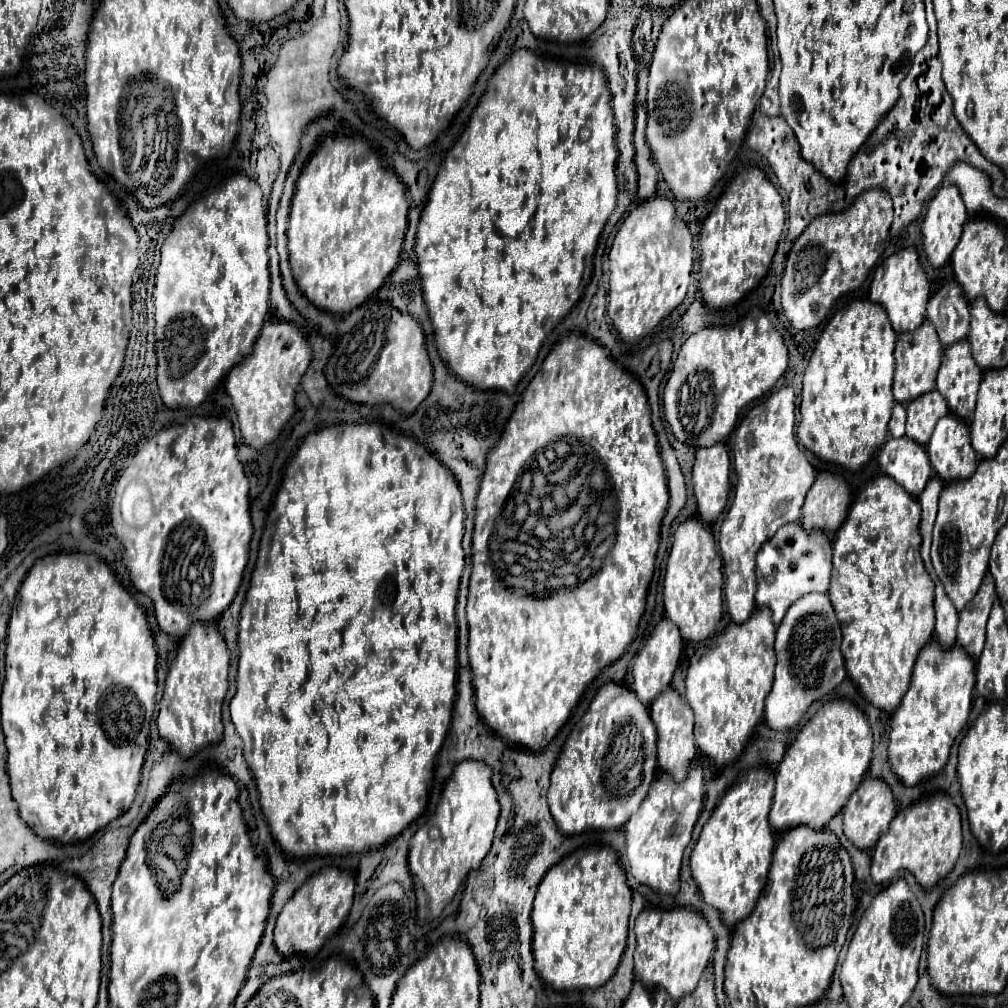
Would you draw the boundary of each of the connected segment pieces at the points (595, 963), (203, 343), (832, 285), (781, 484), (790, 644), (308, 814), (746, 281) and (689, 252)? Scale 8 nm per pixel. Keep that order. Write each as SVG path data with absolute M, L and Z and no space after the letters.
M609 845L577 849L553 865L533 901L533 955L537 973L557 991L597 989L617 969L625 951L633 891Z
M231 175L209 189L175 221L161 247L161 265L153 291L157 385L167 407L195 407L225 379L229 369L249 355L269 315L269 255L263 193L255 179Z
M869 189L839 213L815 217L807 229L793 241L787 253L783 273L781 305L795 329L817 327L833 303L847 291L855 291L867 279L869 269L879 261L885 247L879 247L893 221L893 203L885 189Z
M785 385L749 409L735 431L735 497L725 513L719 547L725 569L725 603L735 623L743 623L755 609L755 553L777 529L799 519L815 469L795 439L795 391Z
M809 593L793 603L777 629L775 683L765 701L765 723L771 729L793 729L807 707L831 693L847 675L841 653L841 625L825 593Z
M337 423L327 429L317 429L305 435L305 439L299 443L295 449L295 455L291 463L285 469L283 481L277 489L275 501L271 505L271 511L267 515L261 543L259 543L259 555L257 563L251 575L251 585L245 595L245 603L241 609L241 621L239 621L239 673L237 673L237 693L231 699L231 721L237 729L237 735L243 739L243 749L245 749L245 759L247 765L257 781L257 791L259 791L259 803L263 809L263 815L267 817L267 823L271 827L273 839L279 843L281 851L289 857L305 857L305 855L345 855L349 851L365 851L365 849L375 849L395 835L399 835L425 807L427 803L427 787L433 777L433 765L437 751L443 745L445 733L449 729L451 721L451 711L453 711L453 701L455 701L455 677L457 677L457 619L455 619L455 603L457 603L457 589L459 589L459 579L463 573L463 521L465 521L465 511L463 511L463 499L459 491L459 483L455 483L455 477L431 451L427 451L425 443L415 443L411 435L395 433L387 429L381 423Z
M747 167L731 179L700 230L699 293L707 307L735 305L765 277L785 223L781 195L759 167Z
M655 195L647 203L639 203L621 223L613 245L609 249L609 305L607 313L619 331L621 339L627 343L637 343L649 335L655 325L667 317L687 295L687 285L693 269L693 235L687 223L677 215L675 205L663 197Z

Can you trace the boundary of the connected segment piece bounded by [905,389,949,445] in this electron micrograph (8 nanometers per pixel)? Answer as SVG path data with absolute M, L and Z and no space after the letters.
M935 389L931 395L923 395L923 399L915 399L915 403L907 405L907 437L925 445L933 433L933 427L939 417L947 415L949 407L943 395Z

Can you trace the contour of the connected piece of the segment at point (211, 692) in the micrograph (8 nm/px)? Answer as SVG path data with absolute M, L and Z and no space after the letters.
M195 623L181 639L177 655L167 671L163 697L159 703L157 727L183 757L191 757L207 743L221 741L221 703L229 689L229 649L215 623Z

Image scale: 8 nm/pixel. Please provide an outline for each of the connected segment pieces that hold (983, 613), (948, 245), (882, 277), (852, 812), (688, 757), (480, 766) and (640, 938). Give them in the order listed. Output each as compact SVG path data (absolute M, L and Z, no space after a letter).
M987 573L983 577L983 583L977 595L963 611L959 611L957 643L961 647L967 647L967 653L971 653L975 659L981 655L981 649L985 643L985 623L993 601L995 601L995 585L991 579L991 573Z
M943 185L929 201L923 219L923 245L927 259L933 267L943 267L959 243L967 211L963 207L959 189L955 185Z
M913 245L889 255L887 259L883 259L877 265L873 279L871 279L869 299L873 303L879 303L881 307L885 307L887 317L897 333L911 331L921 325L921 321L925 319L925 307L927 307L929 297L931 297L931 285L929 285L929 279L919 263L917 249Z
M865 775L859 789L851 795L847 805L843 807L843 831L847 839L851 839L859 849L873 849L879 835L887 831L895 813L897 813L897 803L891 793L891 787L883 779Z
M675 689L663 691L655 703L649 707L651 719L657 727L657 757L659 757L659 767L663 771L669 771L675 775L675 779L683 779L687 773L687 765L697 757L697 745L693 737L693 711L691 707L681 699L681 695Z
M471 759L457 763L455 771L451 773L451 777L445 783L445 789L441 793L441 799L439 799L439 805L437 805L433 817L411 837L411 843L409 843L409 857L407 859L409 859L411 877L415 883L419 923L425 923L425 921L433 919L437 913L441 913L443 907L453 899L463 877L471 869L477 869L481 865L483 857L491 849L497 817L499 817L499 803L497 803L497 793L491 785L491 767L483 761L471 761Z
M647 907L639 913L635 921L635 975L647 987L663 987L673 1001L679 1001L683 995L691 993L703 969L707 967L713 949L715 949L715 935L699 915L699 911L691 907L673 907L673 909L655 909Z

